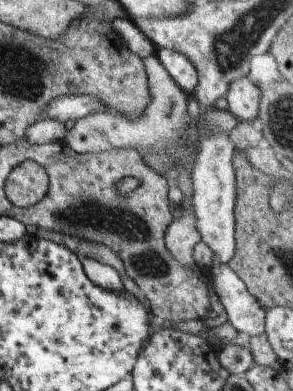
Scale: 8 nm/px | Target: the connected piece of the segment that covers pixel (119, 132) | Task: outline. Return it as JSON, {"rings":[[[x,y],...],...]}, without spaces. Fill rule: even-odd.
{"rings":[[[150,54],[141,58],[149,89],[149,103],[141,115],[131,119],[114,111],[90,113],[76,120],[67,130],[62,142],[77,153],[110,153],[116,149],[134,149],[141,159],[144,154],[162,154],[172,160],[171,170],[180,172],[188,164],[193,164],[197,154],[196,146],[190,150],[190,117],[185,109],[186,94],[174,84],[156,56]]]}

